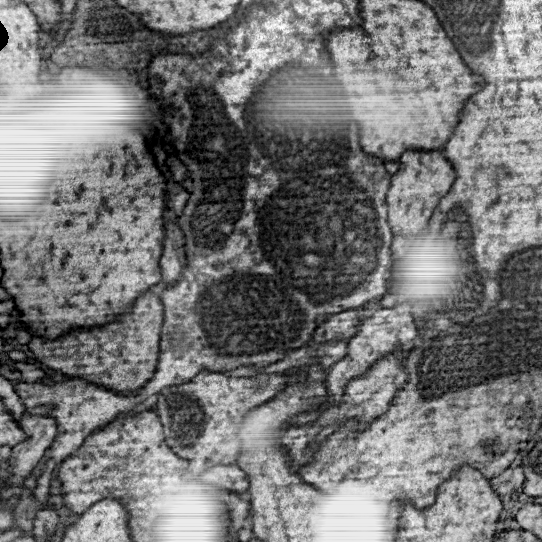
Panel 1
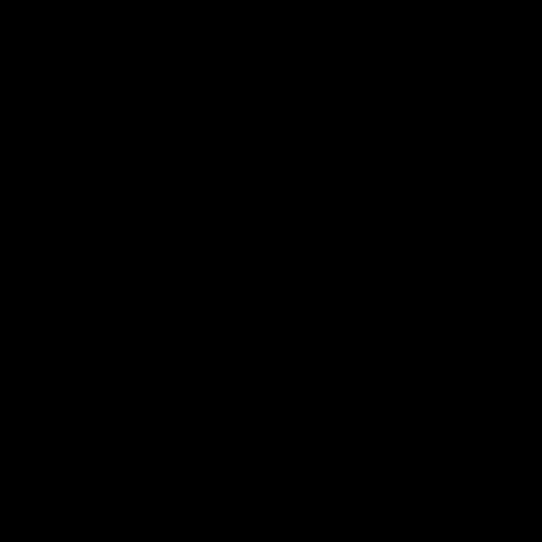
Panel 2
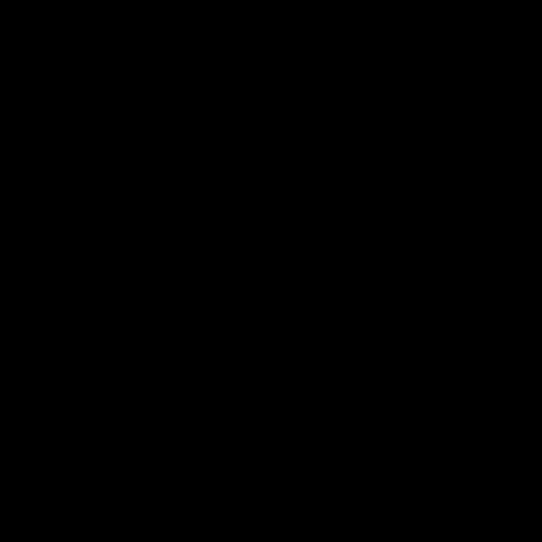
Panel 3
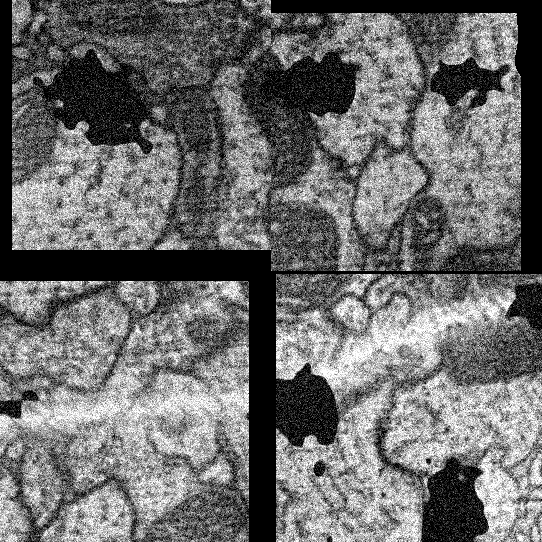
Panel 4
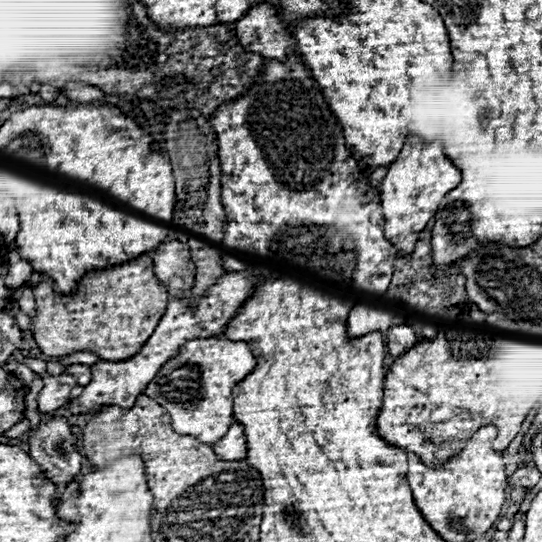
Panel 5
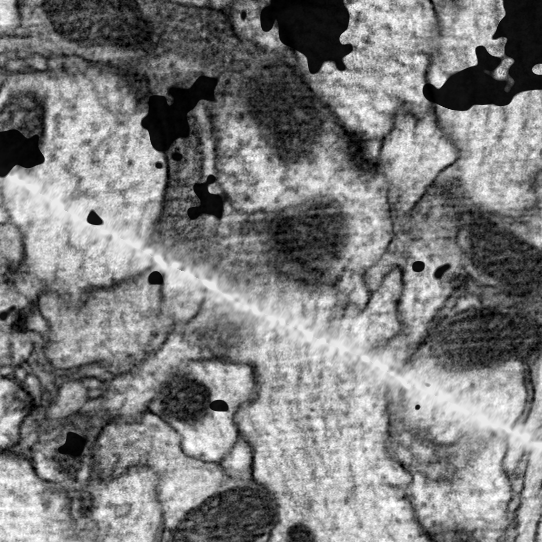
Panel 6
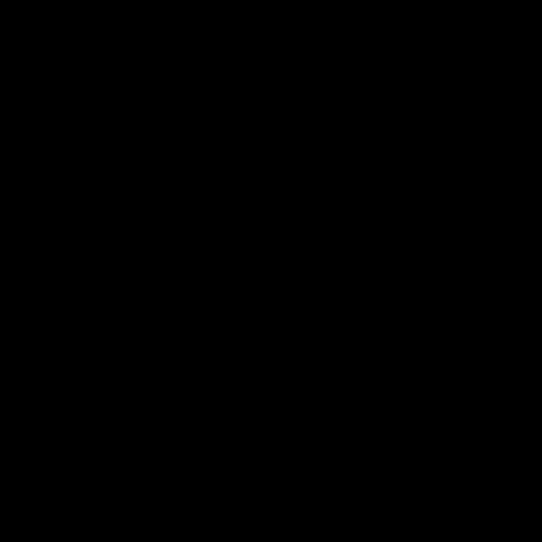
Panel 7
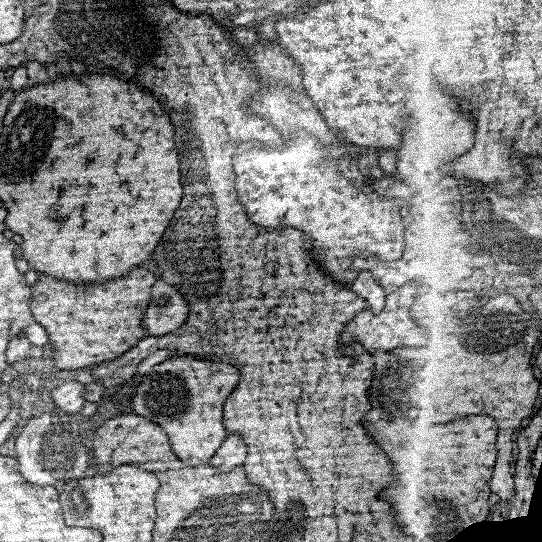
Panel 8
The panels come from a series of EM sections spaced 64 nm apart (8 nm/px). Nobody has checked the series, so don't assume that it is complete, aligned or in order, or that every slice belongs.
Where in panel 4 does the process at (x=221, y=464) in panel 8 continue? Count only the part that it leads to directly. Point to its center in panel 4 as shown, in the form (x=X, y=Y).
(x=221, y=473)

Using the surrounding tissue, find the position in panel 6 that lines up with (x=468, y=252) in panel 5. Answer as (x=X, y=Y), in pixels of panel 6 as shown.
(x=463, y=227)

